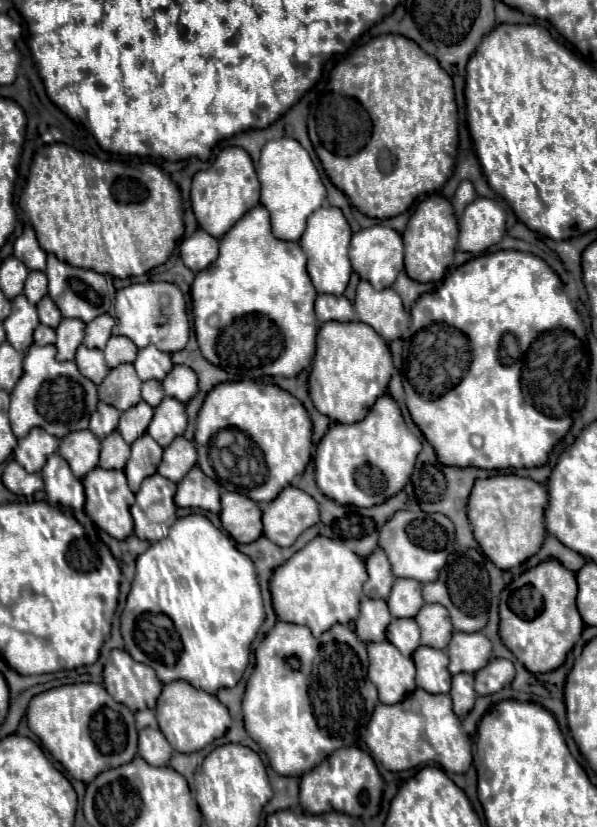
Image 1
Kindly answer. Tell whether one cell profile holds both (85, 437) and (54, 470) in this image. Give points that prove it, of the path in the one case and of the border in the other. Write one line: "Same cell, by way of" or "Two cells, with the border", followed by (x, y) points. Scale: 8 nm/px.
Two cells, with the border (58, 451), (60, 456), (70, 465), (74, 476), (82, 481)

